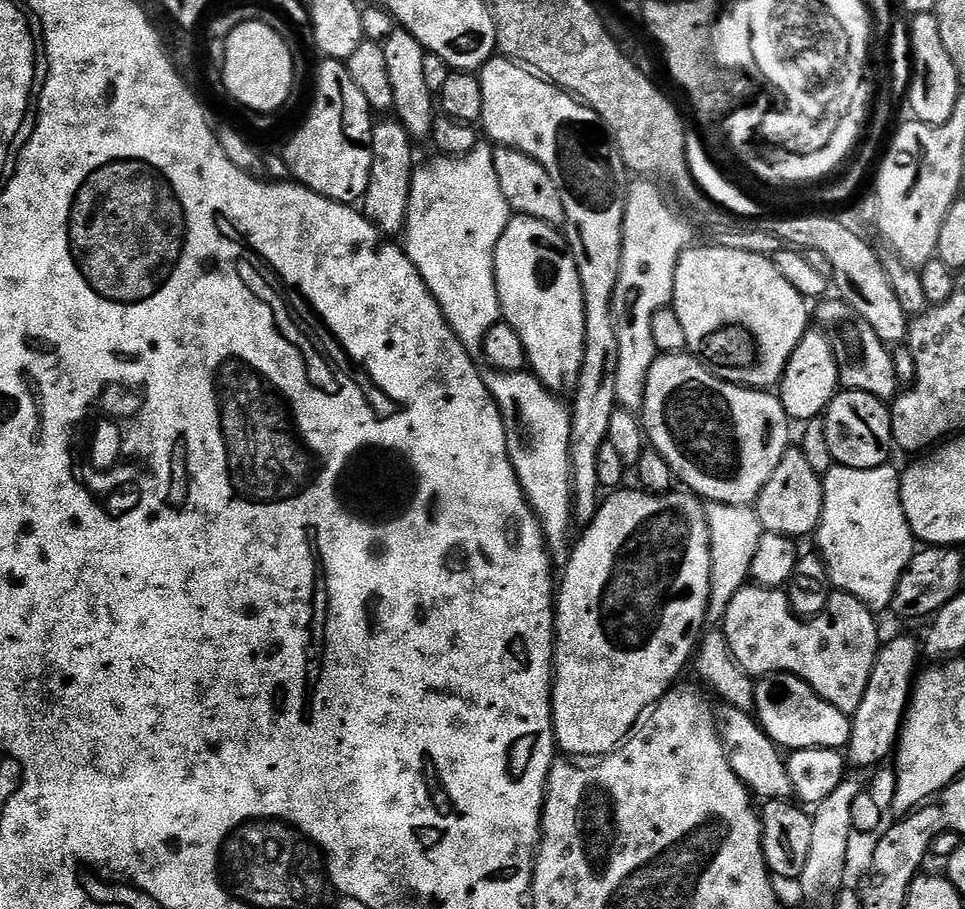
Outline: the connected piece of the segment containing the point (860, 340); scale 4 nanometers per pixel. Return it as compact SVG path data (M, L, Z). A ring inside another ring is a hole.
M824 298L817 304L820 305L814 308L814 320L820 323L817 324L819 331L827 336L832 347L840 371L840 388L874 394L879 400L891 401L897 395L898 383L889 345L884 344L878 334L874 334L874 326L870 326L870 322L866 322L866 318L859 316L844 300Z

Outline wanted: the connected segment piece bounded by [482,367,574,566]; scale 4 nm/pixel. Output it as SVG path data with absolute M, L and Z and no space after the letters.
M485 367L482 372L484 385L496 400L502 414L502 422L506 430L506 446L510 454L510 462L516 471L518 482L522 486L528 504L540 520L544 538L548 545L548 555L552 557L553 565L563 566L568 562L570 539L568 535L574 529L572 518L572 467L568 461L570 446L570 422L572 414L567 403L564 404L557 393L548 389L531 371L497 372L494 368Z

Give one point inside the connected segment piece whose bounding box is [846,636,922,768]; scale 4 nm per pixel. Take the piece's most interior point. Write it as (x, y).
(875, 733)

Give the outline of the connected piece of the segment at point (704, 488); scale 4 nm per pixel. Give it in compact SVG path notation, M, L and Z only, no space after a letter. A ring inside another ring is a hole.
M684 352L657 355L650 366L642 427L651 447L672 468L673 477L713 505L755 505L790 447L790 421L779 395L726 382Z

